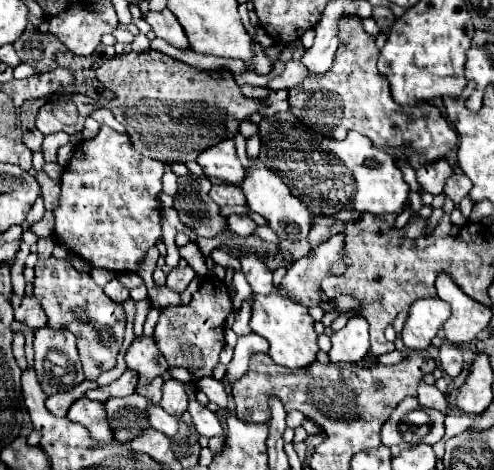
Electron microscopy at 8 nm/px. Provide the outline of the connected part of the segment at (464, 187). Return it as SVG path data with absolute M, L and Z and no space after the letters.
M454 172L446 182L446 194L452 198L454 204L458 204L470 192L470 188L472 188L472 182L462 172Z

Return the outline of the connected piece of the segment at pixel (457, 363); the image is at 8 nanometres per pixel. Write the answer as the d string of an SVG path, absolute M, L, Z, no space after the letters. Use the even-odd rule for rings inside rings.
M444 340L442 348L440 348L440 364L442 364L444 374L448 374L450 378L456 378L464 368L462 352L454 344L450 344L448 340Z

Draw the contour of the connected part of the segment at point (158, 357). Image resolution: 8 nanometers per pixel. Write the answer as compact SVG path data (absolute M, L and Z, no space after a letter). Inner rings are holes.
M154 336L134 338L130 350L126 352L126 364L130 370L138 372L140 386L152 382L156 376L162 376L168 370L168 364L158 350Z

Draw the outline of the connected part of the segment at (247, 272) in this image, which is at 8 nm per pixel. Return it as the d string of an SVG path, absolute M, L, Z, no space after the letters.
M246 254L240 258L242 262L242 272L246 276L246 282L252 288L252 294L270 294L274 290L272 284L272 274L266 272L266 264L254 256L254 254Z

